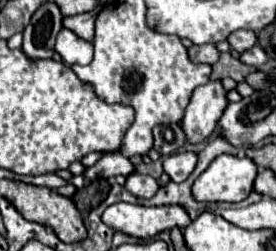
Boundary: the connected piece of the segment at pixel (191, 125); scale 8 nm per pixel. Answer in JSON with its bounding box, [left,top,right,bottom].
[182,81,228,143]

